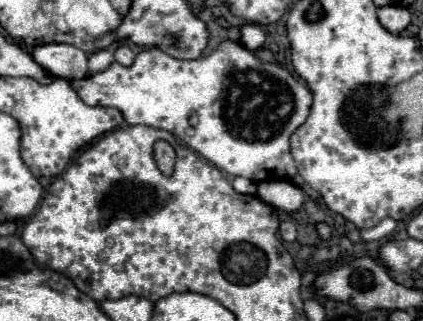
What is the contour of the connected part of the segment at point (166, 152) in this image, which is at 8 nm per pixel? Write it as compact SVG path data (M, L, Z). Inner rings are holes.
M158 141L156 147L154 147L154 159L156 159L156 163L158 163L158 167L160 167L162 173L166 173L166 175L172 173L174 159L176 159L172 145L168 145L166 141Z

